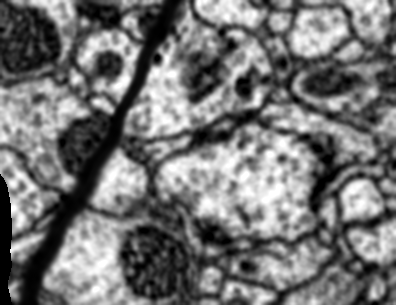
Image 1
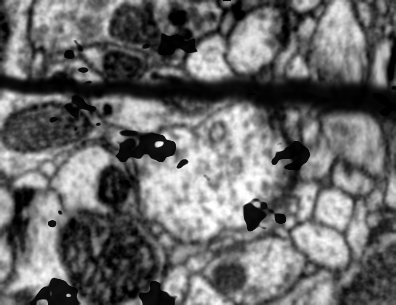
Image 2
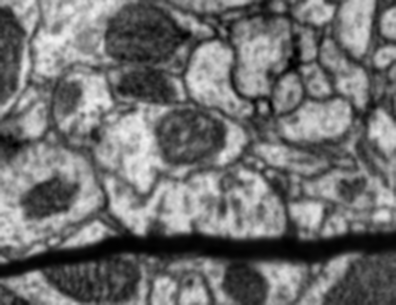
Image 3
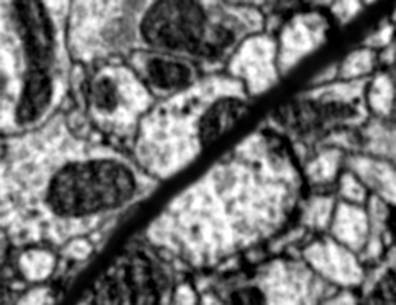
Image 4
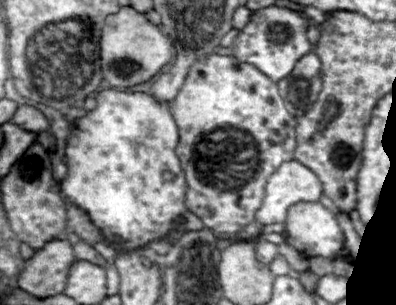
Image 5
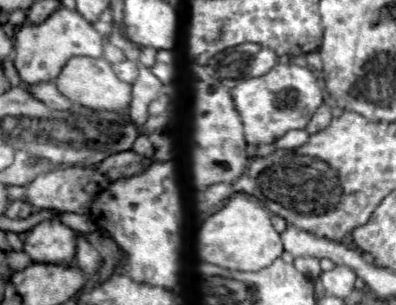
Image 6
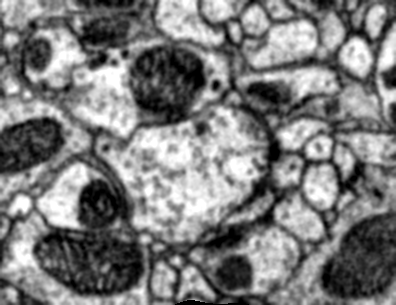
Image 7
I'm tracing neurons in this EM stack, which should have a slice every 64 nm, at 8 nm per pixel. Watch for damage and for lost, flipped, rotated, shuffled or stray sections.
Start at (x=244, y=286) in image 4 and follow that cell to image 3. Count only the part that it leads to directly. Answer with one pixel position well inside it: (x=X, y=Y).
(x=261, y=270)

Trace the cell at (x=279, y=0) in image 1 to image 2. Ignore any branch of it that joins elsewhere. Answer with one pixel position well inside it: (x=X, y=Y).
(x=297, y=70)

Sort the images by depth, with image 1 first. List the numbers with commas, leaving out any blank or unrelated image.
1, 6, 5, 2, 4, 7, 3

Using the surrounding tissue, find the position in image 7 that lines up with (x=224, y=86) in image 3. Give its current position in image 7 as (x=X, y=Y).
(x=191, y=18)

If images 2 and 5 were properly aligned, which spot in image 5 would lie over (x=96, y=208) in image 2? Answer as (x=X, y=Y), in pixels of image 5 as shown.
(x=105, y=47)

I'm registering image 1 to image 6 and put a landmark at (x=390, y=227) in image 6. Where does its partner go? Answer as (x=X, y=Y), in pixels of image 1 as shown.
(x=14, y=194)

